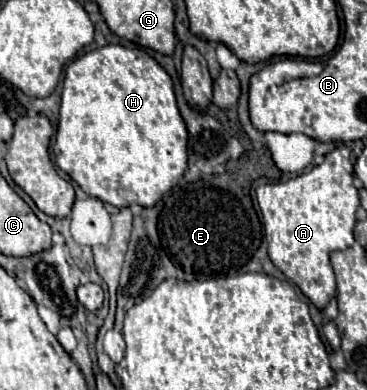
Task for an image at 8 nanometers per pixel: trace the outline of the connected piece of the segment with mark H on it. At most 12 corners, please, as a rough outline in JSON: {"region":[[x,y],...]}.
{"region":[[108,44],[65,69],[56,164],[112,206],[186,172],[172,78]]}

